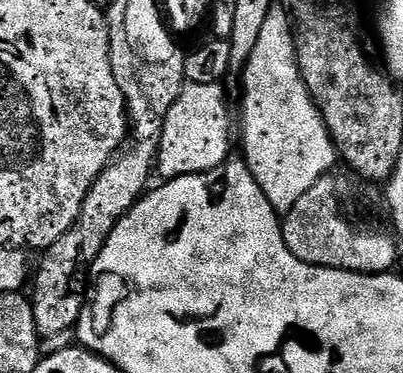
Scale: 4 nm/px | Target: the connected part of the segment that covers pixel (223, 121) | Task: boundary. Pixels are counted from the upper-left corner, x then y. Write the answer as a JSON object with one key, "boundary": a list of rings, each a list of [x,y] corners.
{"boundary":[[[184,84],[177,103],[169,111],[163,124],[163,134],[159,140],[157,173],[160,178],[184,177],[190,173],[208,173],[228,160],[231,149],[231,113],[227,110],[227,97],[223,85]]]}

